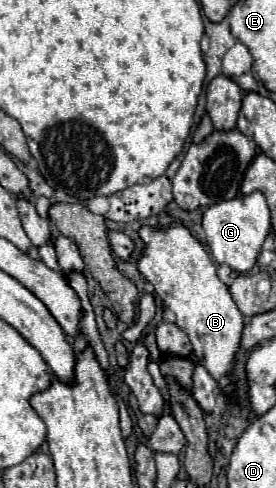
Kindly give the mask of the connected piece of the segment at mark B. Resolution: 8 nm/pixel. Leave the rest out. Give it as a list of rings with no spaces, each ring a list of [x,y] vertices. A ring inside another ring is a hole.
[[[142,225],[138,237],[144,243],[136,261],[138,271],[154,285],[154,291],[164,305],[174,311],[176,325],[190,337],[198,361],[214,379],[220,379],[232,369],[240,333],[244,329],[244,317],[232,301],[228,287],[218,279],[216,263],[212,261],[208,249],[184,225]]]

